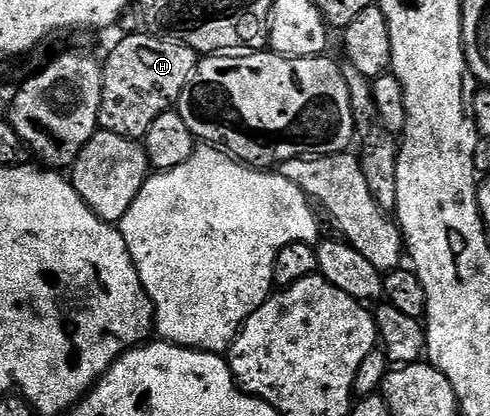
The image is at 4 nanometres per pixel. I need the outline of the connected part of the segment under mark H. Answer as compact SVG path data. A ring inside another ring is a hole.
M131 32L111 50L102 63L101 108L99 129L117 136L142 140L149 124L178 103L185 84L199 65L200 55L182 42L164 40L150 32Z

